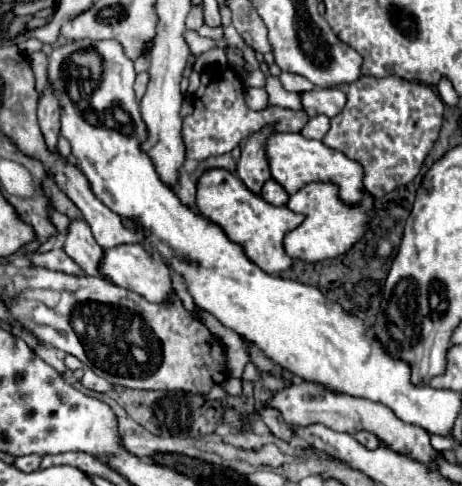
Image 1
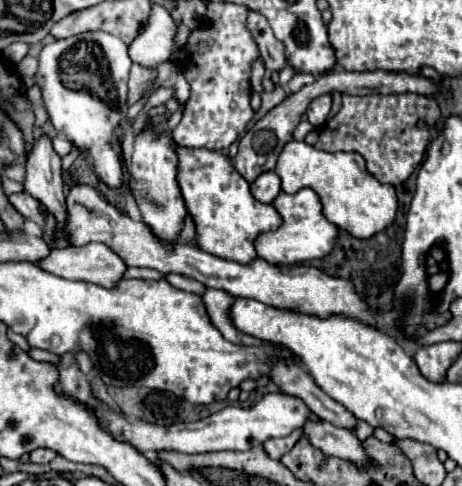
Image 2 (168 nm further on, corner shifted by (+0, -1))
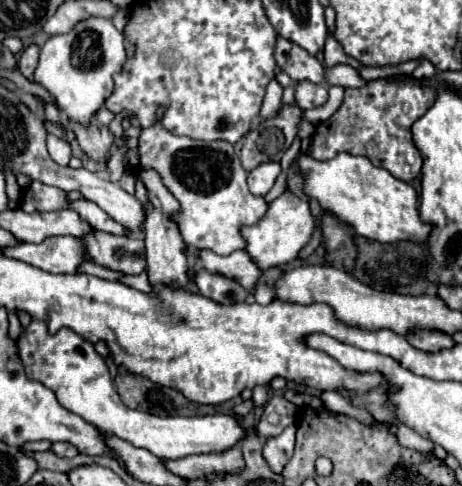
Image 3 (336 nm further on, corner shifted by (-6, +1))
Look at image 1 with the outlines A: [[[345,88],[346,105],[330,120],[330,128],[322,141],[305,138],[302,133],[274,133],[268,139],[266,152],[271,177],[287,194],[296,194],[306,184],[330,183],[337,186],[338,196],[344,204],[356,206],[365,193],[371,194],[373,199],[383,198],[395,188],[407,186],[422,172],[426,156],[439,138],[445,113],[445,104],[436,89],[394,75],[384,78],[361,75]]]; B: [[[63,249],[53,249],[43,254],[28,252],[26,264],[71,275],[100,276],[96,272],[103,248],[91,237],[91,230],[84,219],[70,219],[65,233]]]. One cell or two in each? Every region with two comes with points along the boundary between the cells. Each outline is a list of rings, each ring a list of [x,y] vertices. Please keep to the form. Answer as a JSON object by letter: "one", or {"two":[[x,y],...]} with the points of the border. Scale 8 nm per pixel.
{"A":{"two":[[321,141],[329,147],[343,151],[361,165],[363,170],[362,182],[365,192]]},"B":{"two":[[63,249],[73,261],[82,273]]}}

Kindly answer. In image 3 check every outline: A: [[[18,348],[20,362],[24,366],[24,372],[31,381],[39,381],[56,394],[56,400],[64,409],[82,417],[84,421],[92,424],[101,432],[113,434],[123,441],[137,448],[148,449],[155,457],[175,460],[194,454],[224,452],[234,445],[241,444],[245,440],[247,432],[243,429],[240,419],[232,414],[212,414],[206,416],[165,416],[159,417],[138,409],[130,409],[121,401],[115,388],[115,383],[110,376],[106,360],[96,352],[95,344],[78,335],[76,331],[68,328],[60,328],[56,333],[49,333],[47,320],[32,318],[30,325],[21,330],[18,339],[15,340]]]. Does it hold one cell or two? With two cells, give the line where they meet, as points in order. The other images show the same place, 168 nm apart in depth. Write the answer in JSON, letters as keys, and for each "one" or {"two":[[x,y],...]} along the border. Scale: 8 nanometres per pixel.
{"A":"one"}

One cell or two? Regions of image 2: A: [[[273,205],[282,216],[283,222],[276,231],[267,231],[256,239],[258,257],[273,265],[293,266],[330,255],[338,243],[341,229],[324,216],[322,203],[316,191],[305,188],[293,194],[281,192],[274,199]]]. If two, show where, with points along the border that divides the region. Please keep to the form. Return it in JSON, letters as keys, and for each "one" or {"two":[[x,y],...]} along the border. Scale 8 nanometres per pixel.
{"A":"one"}

